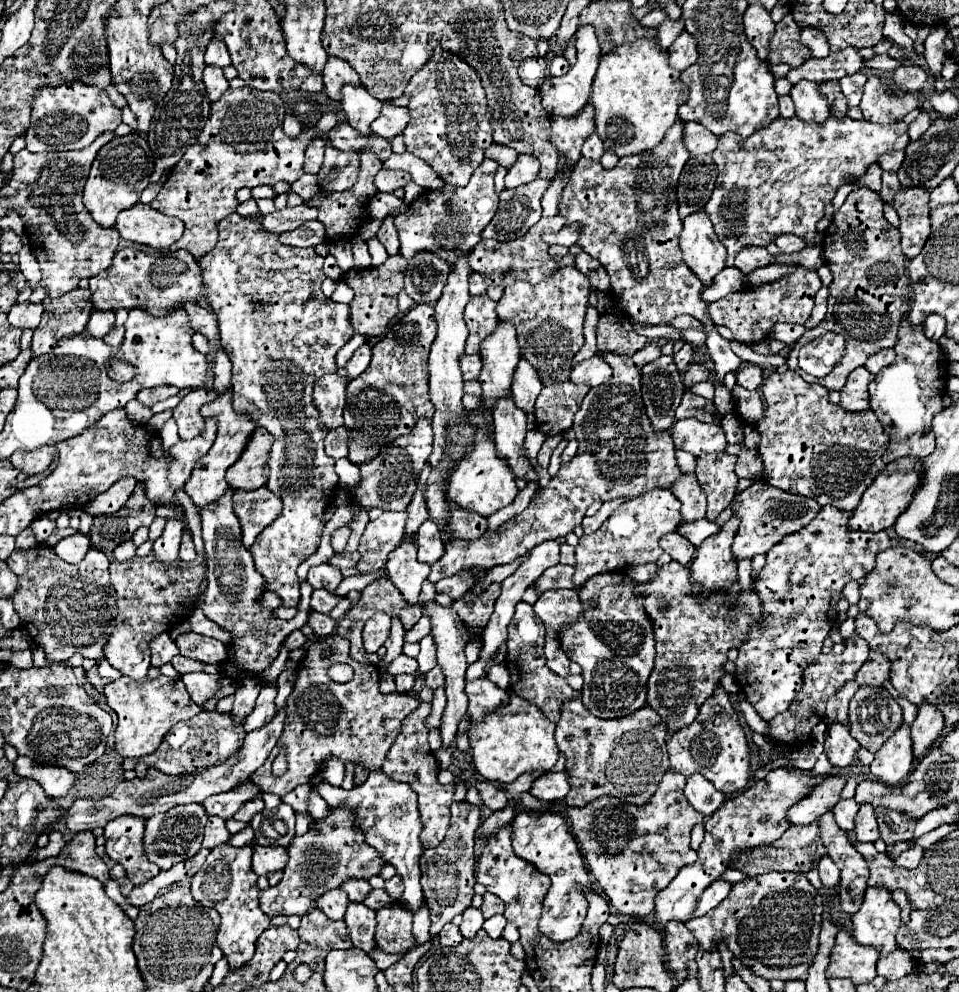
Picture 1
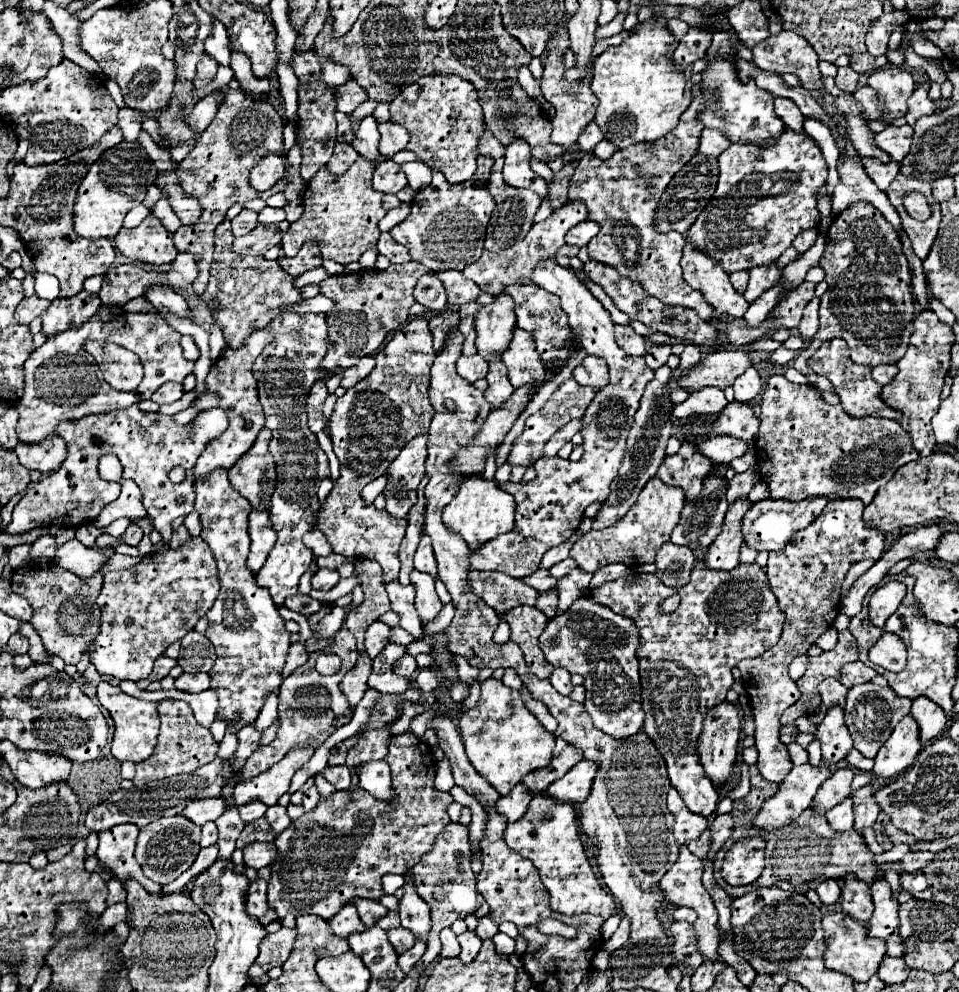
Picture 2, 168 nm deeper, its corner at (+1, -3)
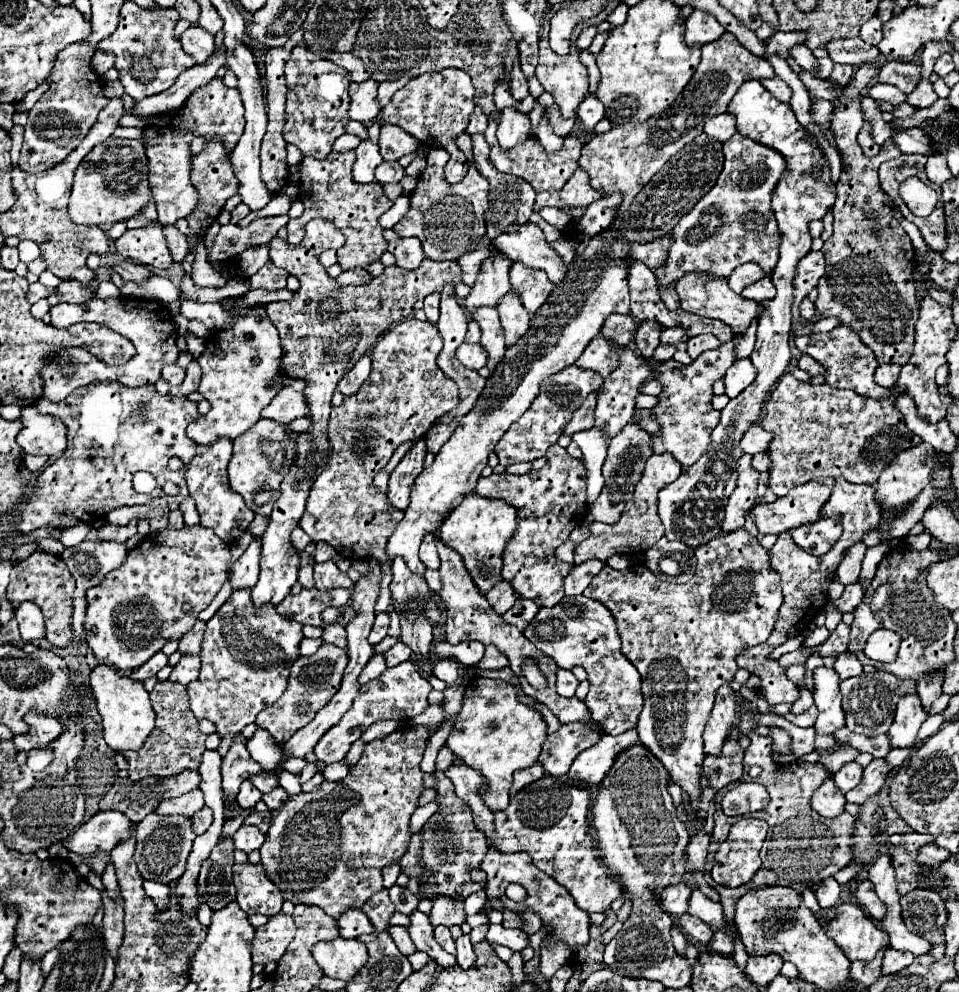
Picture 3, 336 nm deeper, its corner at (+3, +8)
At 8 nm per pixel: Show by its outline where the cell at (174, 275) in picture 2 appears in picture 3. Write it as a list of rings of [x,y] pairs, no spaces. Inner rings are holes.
[[[173,224],[165,226],[163,233],[166,237],[167,246],[172,253],[173,261],[182,264],[185,255],[187,255],[187,239],[185,239],[185,235]]]

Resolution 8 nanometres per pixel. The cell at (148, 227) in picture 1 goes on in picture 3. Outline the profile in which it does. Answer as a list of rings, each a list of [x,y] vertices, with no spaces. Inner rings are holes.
[[[151,223],[143,229],[125,231],[115,241],[115,249],[119,255],[155,269],[169,269],[173,263],[165,243],[163,227],[159,223]]]

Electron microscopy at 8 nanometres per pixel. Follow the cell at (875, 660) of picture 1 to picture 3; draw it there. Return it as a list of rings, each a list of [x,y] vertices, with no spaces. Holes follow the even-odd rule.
[[[845,651],[837,657],[835,671],[841,675],[841,679],[849,679],[849,677],[857,677],[859,673],[863,673],[863,665],[859,663],[859,659],[853,653]]]

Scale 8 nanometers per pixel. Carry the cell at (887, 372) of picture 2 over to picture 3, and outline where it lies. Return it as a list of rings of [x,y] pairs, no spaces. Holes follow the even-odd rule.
[[[879,365],[875,371],[875,381],[881,387],[893,387],[897,383],[901,367],[899,365]]]

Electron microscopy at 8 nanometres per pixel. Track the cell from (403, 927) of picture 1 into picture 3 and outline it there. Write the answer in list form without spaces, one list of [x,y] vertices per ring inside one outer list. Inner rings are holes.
[[[391,927],[391,929],[389,929],[389,935],[393,937],[397,949],[399,949],[403,955],[413,955],[413,953],[417,951],[405,927]]]

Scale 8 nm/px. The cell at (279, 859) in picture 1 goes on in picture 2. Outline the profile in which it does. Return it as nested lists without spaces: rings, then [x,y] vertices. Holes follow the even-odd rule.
[[[273,842],[249,844],[243,848],[243,852],[245,852],[245,866],[255,870],[271,866],[273,860],[277,860],[277,846]]]

